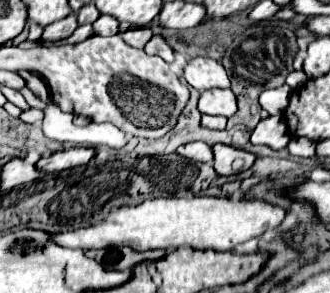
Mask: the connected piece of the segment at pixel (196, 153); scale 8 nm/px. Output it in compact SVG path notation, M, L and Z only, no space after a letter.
M193 141L193 143L185 143L185 145L179 145L175 149L175 153L187 157L187 159L193 159L193 161L203 161L203 163L211 163L211 147L205 145L203 141Z

